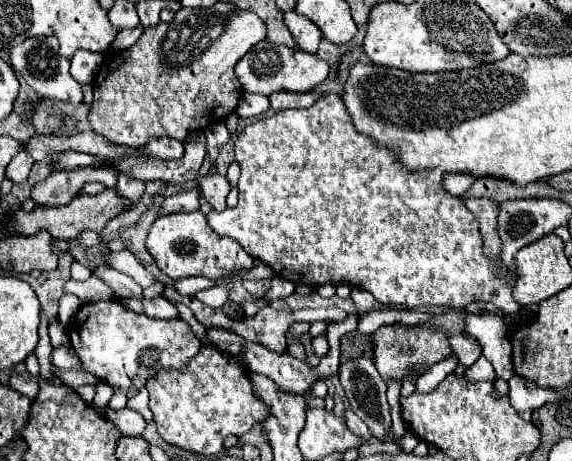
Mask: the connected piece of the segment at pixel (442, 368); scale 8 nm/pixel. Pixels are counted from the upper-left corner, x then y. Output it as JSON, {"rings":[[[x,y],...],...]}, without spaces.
{"rings":[[[448,357],[436,365],[432,365],[424,375],[420,375],[420,379],[416,381],[416,389],[418,391],[432,391],[446,375],[450,375],[454,369],[458,367],[458,359],[456,357]]]}

